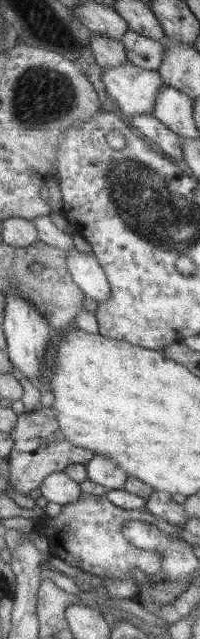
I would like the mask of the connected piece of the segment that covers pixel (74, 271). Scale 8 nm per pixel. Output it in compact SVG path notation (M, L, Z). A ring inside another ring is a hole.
M75 249L66 250L65 265L72 282L78 286L84 296L88 296L96 303L110 299L110 284L92 253Z

